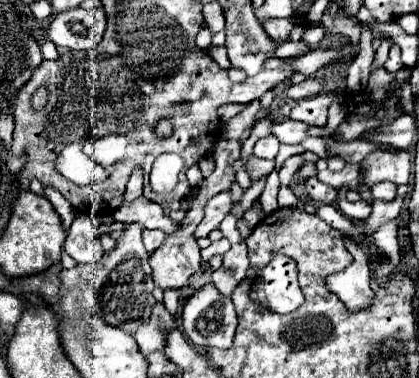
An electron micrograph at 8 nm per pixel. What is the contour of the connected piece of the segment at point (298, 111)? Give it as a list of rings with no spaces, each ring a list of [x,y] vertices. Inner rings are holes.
[[[332,91],[332,93],[322,93],[322,95],[314,95],[308,99],[302,99],[294,105],[290,117],[296,121],[304,121],[308,125],[318,125],[324,127],[327,124],[329,106],[336,97],[340,95],[340,91]]]

